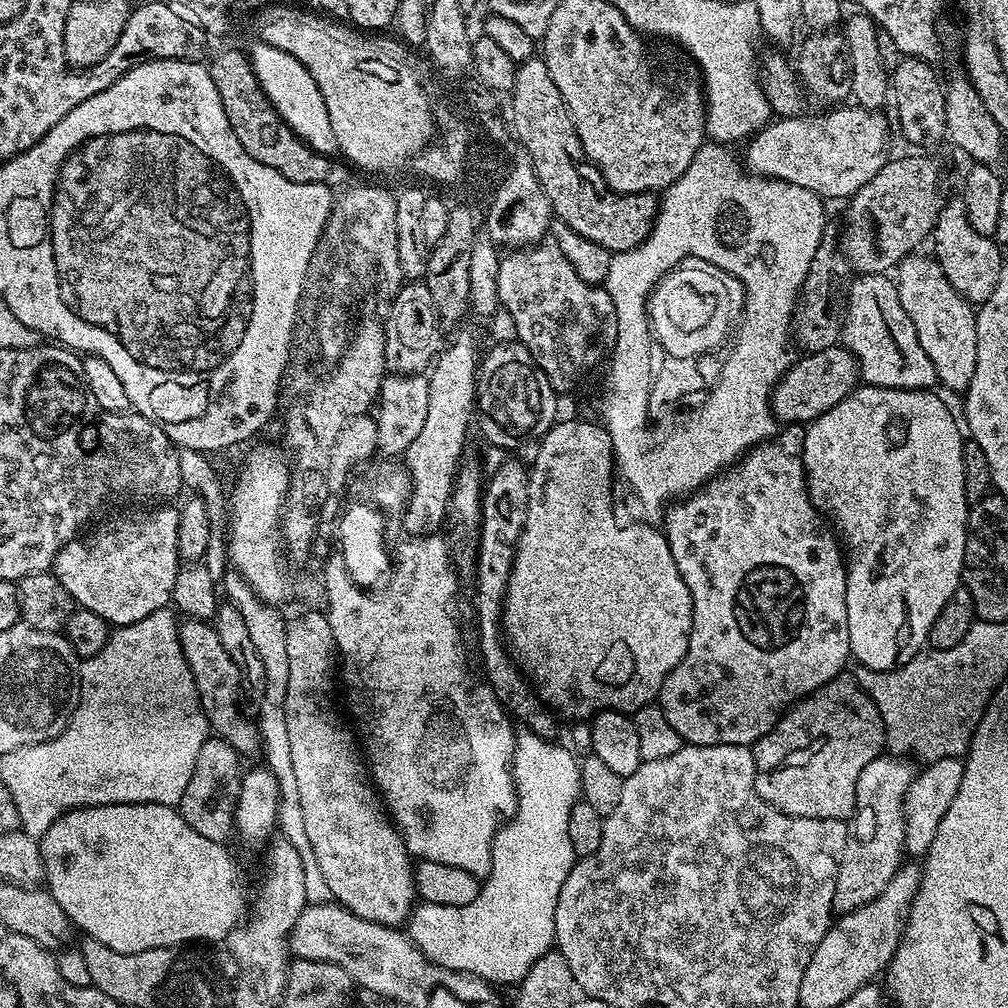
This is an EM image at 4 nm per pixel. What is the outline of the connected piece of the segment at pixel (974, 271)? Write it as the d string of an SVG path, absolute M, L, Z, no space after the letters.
M963 198L945 199L941 203L940 213L936 216L936 224L932 228L931 244L934 258L942 266L950 286L954 286L954 290L958 290L958 294L962 294L962 298L966 298L969 304L979 306L986 302L986 298L990 298L990 294L994 294L994 286L998 286L1000 277L1002 248L993 237L978 234L978 230L970 226Z

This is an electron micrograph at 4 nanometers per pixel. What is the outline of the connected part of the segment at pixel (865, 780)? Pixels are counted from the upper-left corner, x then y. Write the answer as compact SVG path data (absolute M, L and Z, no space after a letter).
M881 754L858 774L855 810L845 821L846 839L837 861L833 913L844 915L860 909L882 894L904 860L904 798L916 770L911 761L896 754Z

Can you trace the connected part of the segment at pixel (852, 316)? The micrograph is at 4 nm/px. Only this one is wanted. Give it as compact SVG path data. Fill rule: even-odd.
M860 274L847 285L842 344L854 354L864 384L906 390L937 387L934 362L926 358L926 350L922 350L922 342L918 342L914 322L910 322L910 318L906 318L906 310L902 310L902 298L898 298L895 279L887 275Z

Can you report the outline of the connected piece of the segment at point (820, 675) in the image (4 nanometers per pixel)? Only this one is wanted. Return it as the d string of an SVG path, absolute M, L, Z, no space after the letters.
M798 424L781 427L772 439L764 440L748 449L734 466L713 476L687 498L673 503L663 513L665 516L662 531L668 537L670 554L674 554L678 574L682 574L682 582L686 582L686 590L690 590L692 599L692 629L688 649L682 662L678 662L678 666L674 666L672 673L662 682L658 697L658 707L666 714L666 722L670 722L674 730L678 730L681 741L689 744L755 745L756 741L777 724L785 710L826 682L830 682L835 676L841 675L845 671L844 663L850 660L850 653L844 648L844 632L848 629L846 560L825 517L816 511L808 497L808 478L804 474L804 434L805 429Z

